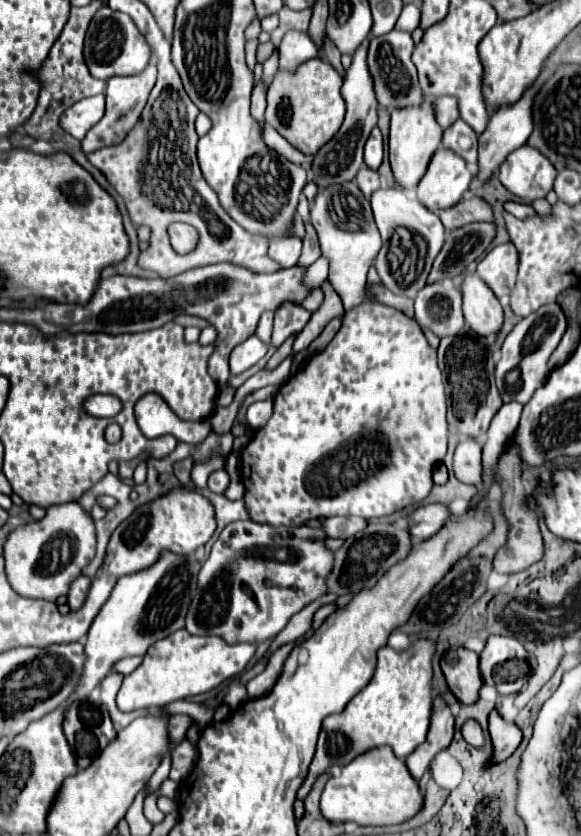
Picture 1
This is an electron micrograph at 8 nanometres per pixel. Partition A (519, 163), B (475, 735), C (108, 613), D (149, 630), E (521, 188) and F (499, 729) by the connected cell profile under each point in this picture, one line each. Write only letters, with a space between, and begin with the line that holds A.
A E
B
C D
F

